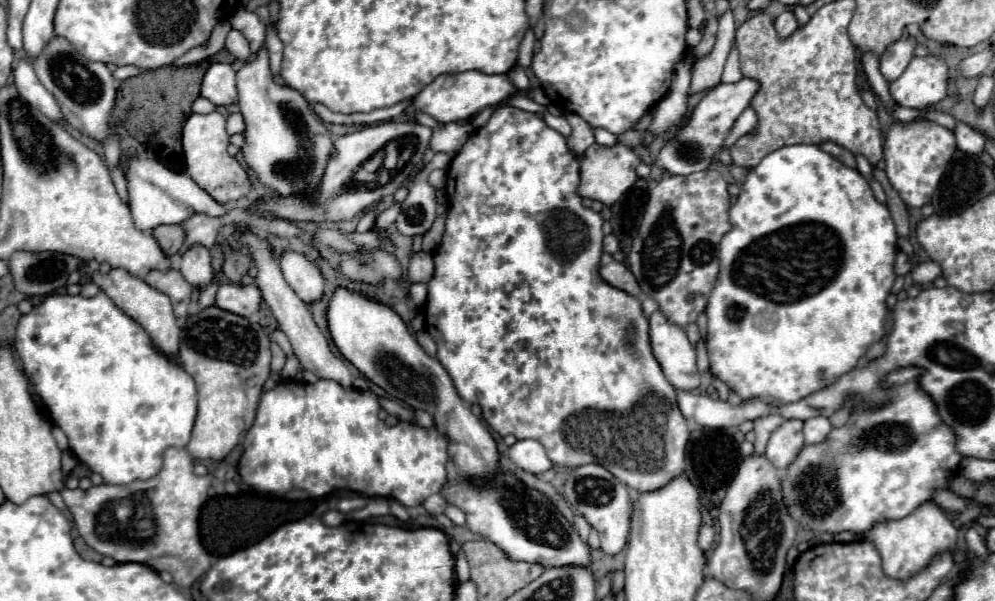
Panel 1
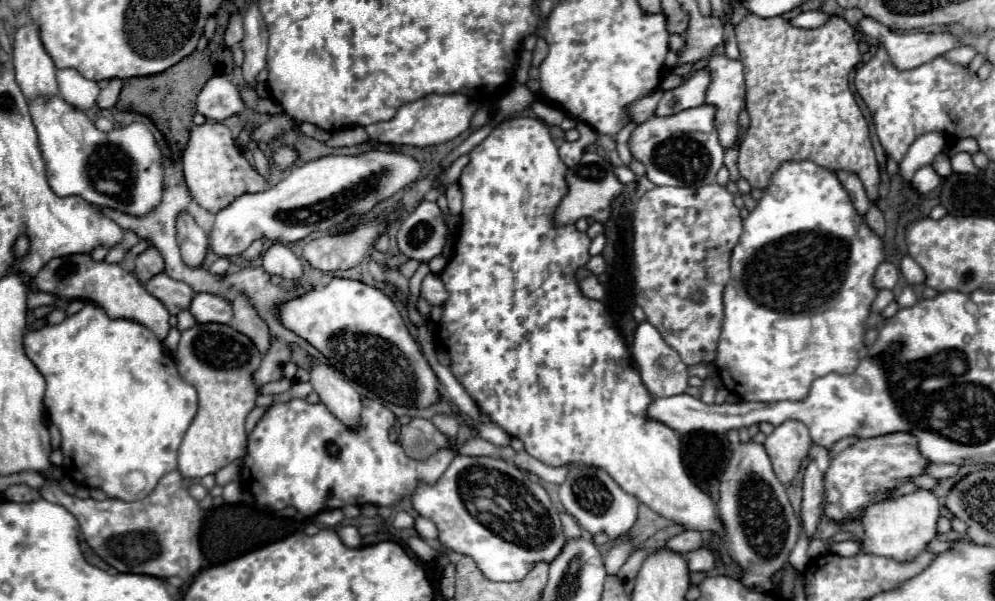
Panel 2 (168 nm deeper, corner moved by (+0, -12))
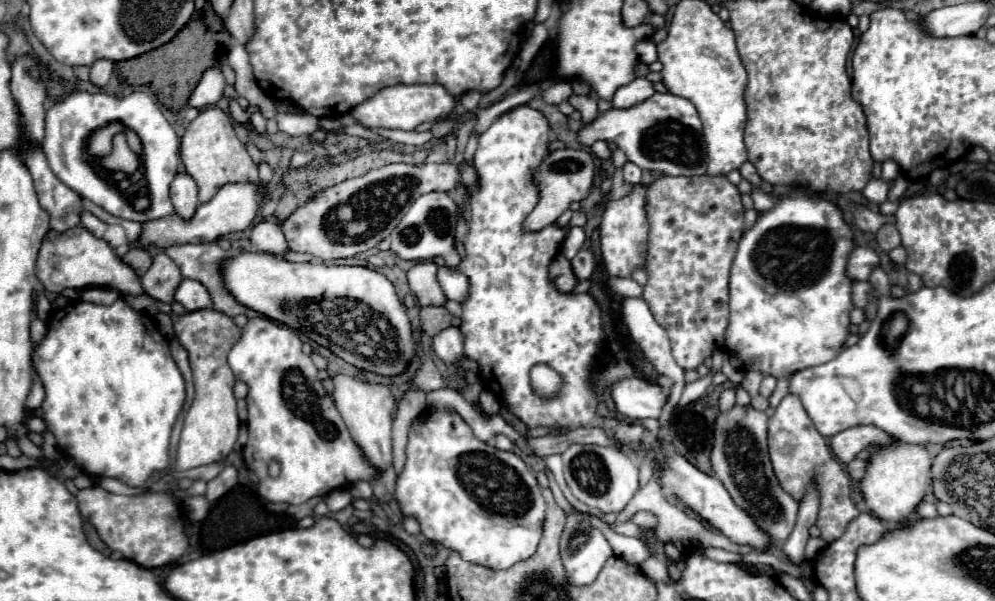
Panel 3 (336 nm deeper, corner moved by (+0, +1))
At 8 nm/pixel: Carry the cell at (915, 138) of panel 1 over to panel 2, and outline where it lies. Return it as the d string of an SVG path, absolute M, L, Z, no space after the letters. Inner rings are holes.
M923 166L923 168L919 168L919 170L915 172L911 186L913 186L917 192L931 192L931 190L935 190L935 188L939 186L939 182L941 182L939 174L937 174L931 166Z

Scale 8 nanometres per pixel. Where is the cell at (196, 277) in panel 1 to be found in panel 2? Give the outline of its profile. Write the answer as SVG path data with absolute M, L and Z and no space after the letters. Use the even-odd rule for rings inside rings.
M187 210L179 212L177 214L177 244L181 248L181 256L185 264L193 264L193 268L197 264L203 264L207 254L205 240L207 240L207 234L195 222L193 214Z

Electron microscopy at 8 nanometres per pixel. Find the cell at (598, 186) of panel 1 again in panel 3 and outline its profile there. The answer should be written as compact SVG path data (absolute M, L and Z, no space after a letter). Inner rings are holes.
M561 149L561 151L553 151L541 163L541 167L535 173L535 181L537 181L541 199L539 199L537 207L525 219L523 227L527 231L539 231L539 229L555 223L557 217L561 213L565 213L573 201L583 201L589 195L591 187L593 187L595 169L597 169L597 159L595 159L595 155L589 149Z

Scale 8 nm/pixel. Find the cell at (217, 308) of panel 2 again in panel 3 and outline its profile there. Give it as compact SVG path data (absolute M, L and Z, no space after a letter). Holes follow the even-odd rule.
M183 279L181 281L181 285L175 293L175 301L179 301L187 311L197 311L197 309L211 307L209 291L205 291L205 287L201 287L201 283L197 283L193 279Z

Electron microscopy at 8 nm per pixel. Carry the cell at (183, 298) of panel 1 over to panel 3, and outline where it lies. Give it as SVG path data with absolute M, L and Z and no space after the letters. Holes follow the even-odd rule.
M157 253L153 257L153 265L141 277L145 293L163 303L175 301L175 291L181 285L181 281L183 277L181 277L179 267L165 253Z

